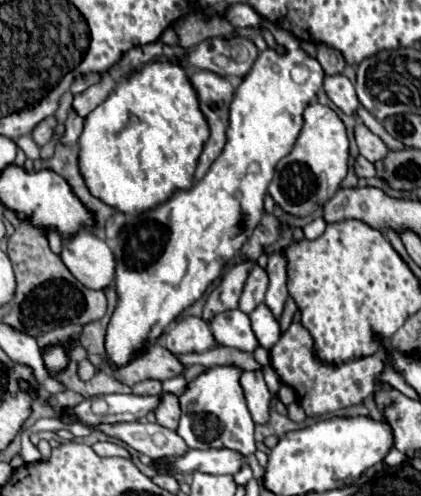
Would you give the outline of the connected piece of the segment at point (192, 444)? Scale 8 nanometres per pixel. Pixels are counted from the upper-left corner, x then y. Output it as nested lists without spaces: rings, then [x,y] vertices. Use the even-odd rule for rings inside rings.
[[[210,367],[208,373],[190,381],[184,395],[180,395],[182,417],[176,433],[190,449],[234,449],[242,455],[256,453],[254,421],[244,403],[238,367]]]

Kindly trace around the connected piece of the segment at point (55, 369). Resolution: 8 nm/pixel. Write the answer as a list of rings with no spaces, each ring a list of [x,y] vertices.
[[[48,345],[42,351],[42,359],[44,359],[44,365],[48,369],[48,373],[52,377],[56,377],[60,371],[66,369],[70,357],[68,357],[68,349],[62,347],[62,345]]]

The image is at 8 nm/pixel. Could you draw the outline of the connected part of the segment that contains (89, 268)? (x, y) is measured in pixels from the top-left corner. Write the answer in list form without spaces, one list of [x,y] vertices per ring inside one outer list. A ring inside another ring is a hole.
[[[90,229],[76,231],[70,239],[64,239],[60,259],[88,289],[106,289],[114,281],[114,255],[104,239]]]

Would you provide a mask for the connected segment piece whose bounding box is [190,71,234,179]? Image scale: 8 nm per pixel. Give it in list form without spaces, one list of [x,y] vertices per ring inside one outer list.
[[[196,71],[190,77],[194,89],[198,91],[200,109],[210,125],[210,139],[204,145],[196,167],[196,179],[202,179],[212,165],[212,159],[220,155],[226,143],[226,127],[228,127],[228,109],[234,97],[234,87],[226,77],[220,77],[212,71]]]

